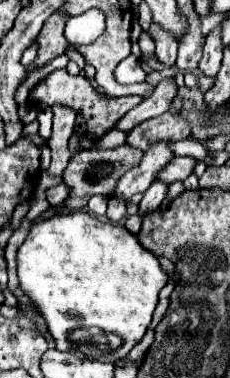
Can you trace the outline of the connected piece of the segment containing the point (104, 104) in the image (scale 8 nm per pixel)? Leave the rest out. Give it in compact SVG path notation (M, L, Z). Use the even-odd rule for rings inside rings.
M59 69L59 71L53 71L47 75L47 79L29 95L29 101L33 105L37 103L61 103L61 105L67 105L67 107L73 107L75 111L81 111L85 121L87 121L87 135L95 137L95 135L103 135L105 131L109 131L127 111L131 111L133 107L137 107L143 97L139 95L131 95L131 97L101 97L95 87L91 87L91 83L85 79L85 75L77 75L77 77L71 77L65 69Z

